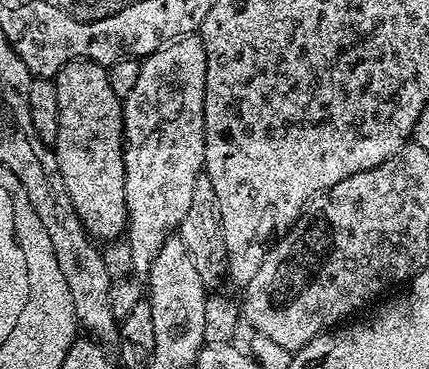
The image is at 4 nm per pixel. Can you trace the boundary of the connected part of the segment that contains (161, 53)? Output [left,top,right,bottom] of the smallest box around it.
[109,33,207,320]

